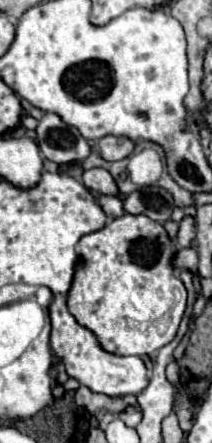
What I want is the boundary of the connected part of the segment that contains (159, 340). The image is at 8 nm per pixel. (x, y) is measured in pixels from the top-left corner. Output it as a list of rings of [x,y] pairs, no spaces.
[[[124,214],[108,222],[102,230],[82,236],[76,244],[80,260],[74,270],[72,288],[68,292],[68,310],[78,320],[78,324],[92,330],[102,348],[112,354],[150,356],[176,336],[186,308],[186,288],[172,272],[172,256],[176,246],[172,242],[168,242],[168,246],[160,246],[156,242],[158,234],[166,234],[160,222],[154,222],[146,216]]]

